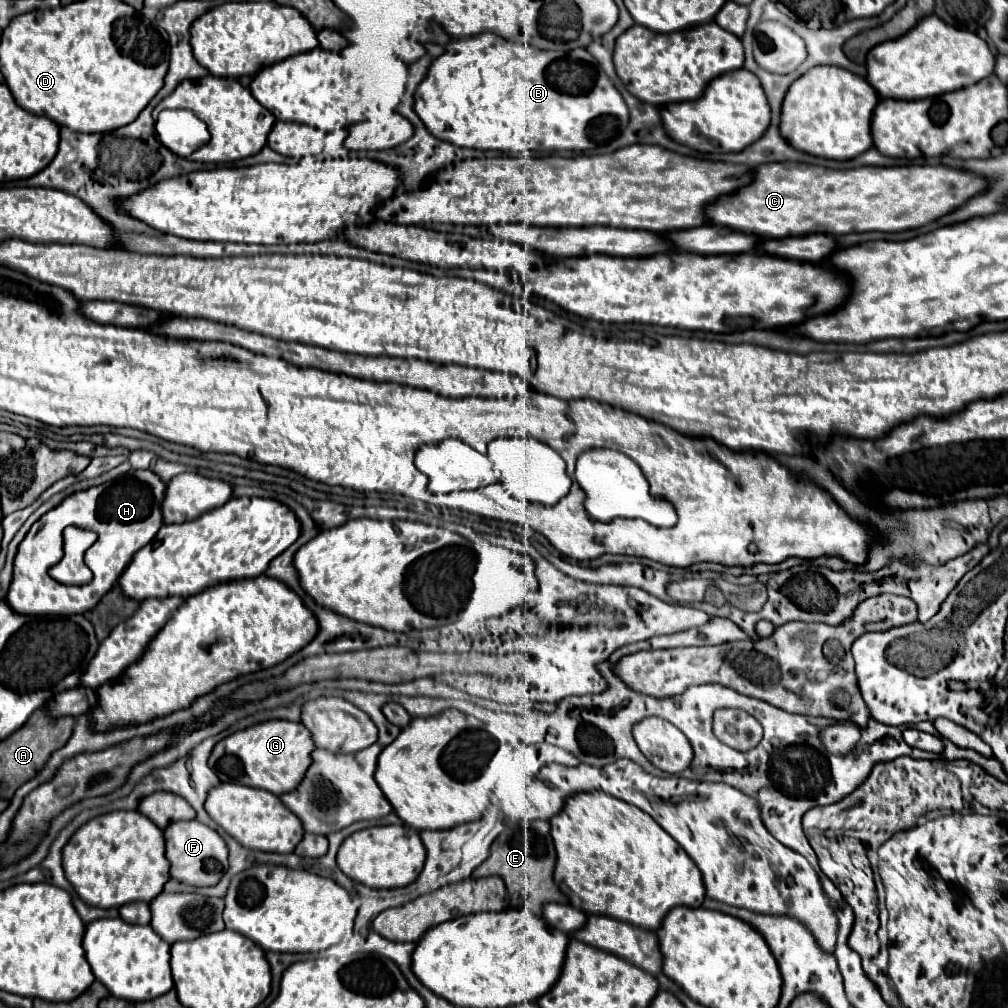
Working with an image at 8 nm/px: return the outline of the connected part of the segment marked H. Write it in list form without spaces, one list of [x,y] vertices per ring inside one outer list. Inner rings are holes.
[[[138,469],[138,471],[130,471],[110,483],[102,483],[102,485],[90,487],[86,491],[78,491],[78,493],[68,495],[58,507],[54,507],[44,517],[40,517],[32,525],[32,529],[28,531],[24,541],[20,543],[20,549],[18,549],[18,555],[14,561],[14,579],[12,579],[8,597],[6,597],[10,607],[16,613],[24,613],[24,615],[72,615],[72,613],[86,613],[88,609],[92,609],[118,583],[120,575],[124,573],[124,569],[132,561],[134,553],[140,551],[144,545],[148,545],[154,539],[154,535],[158,533],[158,529],[162,527],[164,491],[166,491],[166,483],[154,471]],[[66,525],[76,525],[76,527],[90,529],[90,531],[98,533],[98,541],[92,545],[90,557],[88,557],[88,567],[94,573],[94,579],[88,585],[64,585],[48,575],[48,569],[52,565],[56,565],[62,557],[60,543],[64,541],[62,531]]]

